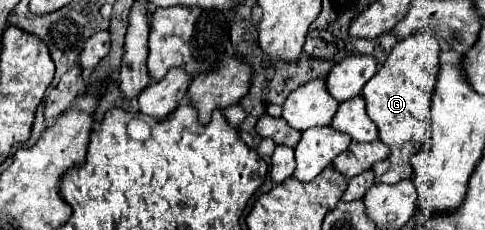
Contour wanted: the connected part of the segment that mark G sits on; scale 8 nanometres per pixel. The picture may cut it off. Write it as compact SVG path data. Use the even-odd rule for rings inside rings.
M419 32L399 40L385 64L365 84L363 96L367 102L367 114L379 128L379 140L391 148L391 154L373 166L377 182L395 184L413 176L411 156L415 156L431 136L431 94L435 90L437 66L439 42L433 34Z

